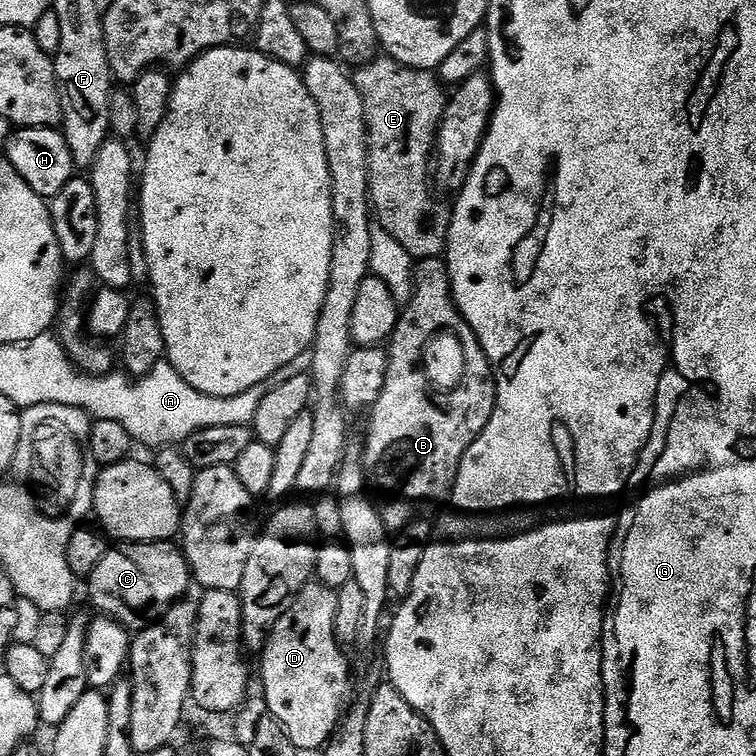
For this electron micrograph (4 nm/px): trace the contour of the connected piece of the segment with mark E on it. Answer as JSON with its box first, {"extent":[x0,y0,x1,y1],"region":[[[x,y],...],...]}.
{"extent":[354,54,446,260],"region":[[[387,54],[377,55],[376,59],[368,64],[359,65],[355,69],[354,79],[358,86],[358,94],[362,94],[362,106],[364,107],[364,117],[366,118],[366,134],[368,135],[368,194],[371,211],[374,213],[375,219],[376,216],[380,219],[377,220],[379,227],[385,228],[402,246],[406,246],[408,253],[416,260],[425,260],[431,256],[440,256],[446,248],[446,236],[441,229],[439,232],[434,225],[428,224],[428,215],[432,212],[433,192],[433,189],[430,187],[430,157],[434,152],[434,133],[444,113],[446,103],[445,85],[435,71],[426,68],[405,68],[403,64],[399,64],[397,60],[392,59]]]}

